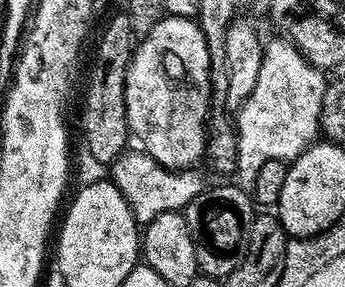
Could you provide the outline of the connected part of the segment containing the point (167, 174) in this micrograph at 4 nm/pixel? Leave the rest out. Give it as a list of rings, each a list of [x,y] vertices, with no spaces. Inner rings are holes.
[[[142,149],[124,150],[122,154],[110,164],[110,182],[125,197],[131,206],[135,222],[140,225],[152,223],[161,213],[170,211],[182,212],[193,201],[193,197],[200,195],[205,190],[203,175],[199,169],[172,169],[163,167],[151,155]]]

